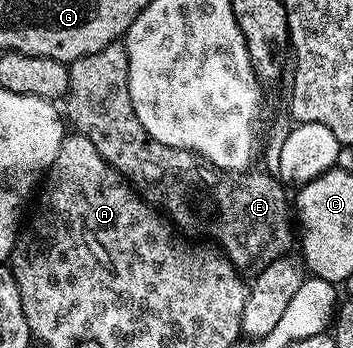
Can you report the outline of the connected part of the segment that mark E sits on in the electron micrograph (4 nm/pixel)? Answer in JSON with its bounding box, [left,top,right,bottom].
[64,41,296,272]

